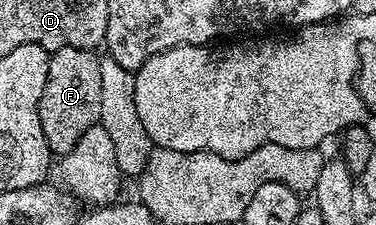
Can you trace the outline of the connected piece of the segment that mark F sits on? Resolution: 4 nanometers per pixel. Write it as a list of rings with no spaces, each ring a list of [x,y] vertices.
[[[64,46],[58,50],[52,51],[49,55],[49,67],[47,68],[47,84],[43,84],[43,96],[39,100],[39,120],[43,124],[43,136],[47,136],[47,144],[50,151],[54,155],[64,156],[71,152],[73,148],[79,143],[79,138],[83,136],[85,132],[93,125],[100,123],[101,120],[101,97],[103,96],[103,88],[99,81],[99,64],[101,58],[96,55],[93,50],[84,50],[83,48],[71,48],[70,46]]]

